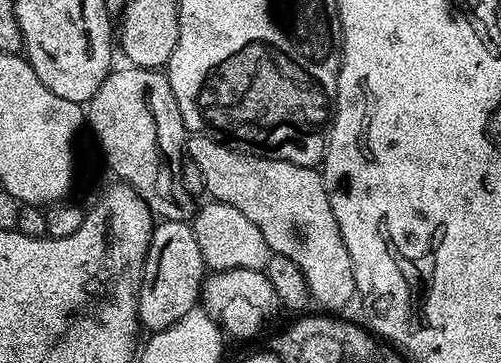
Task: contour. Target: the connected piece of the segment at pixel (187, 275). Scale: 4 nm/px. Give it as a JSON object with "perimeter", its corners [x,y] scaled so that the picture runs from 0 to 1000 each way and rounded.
{"perimeter":[[[317,606],[307,625],[307,642],[299,653],[299,678],[291,694],[291,722],[283,738],[283,777],[275,804],[275,890],[285,909],[313,912],[343,901],[375,857],[383,857],[397,837],[403,813],[403,777],[413,760],[415,744],[407,713],[399,702],[399,678],[391,672],[391,647],[385,628],[369,609]]]}

